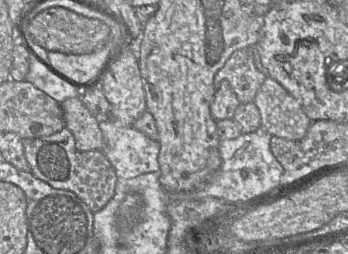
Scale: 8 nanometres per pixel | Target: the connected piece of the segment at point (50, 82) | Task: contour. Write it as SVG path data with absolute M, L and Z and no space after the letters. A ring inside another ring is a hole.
M34 55L29 56L29 71L26 81L30 82L58 103L68 98L80 97L82 91L49 70Z

